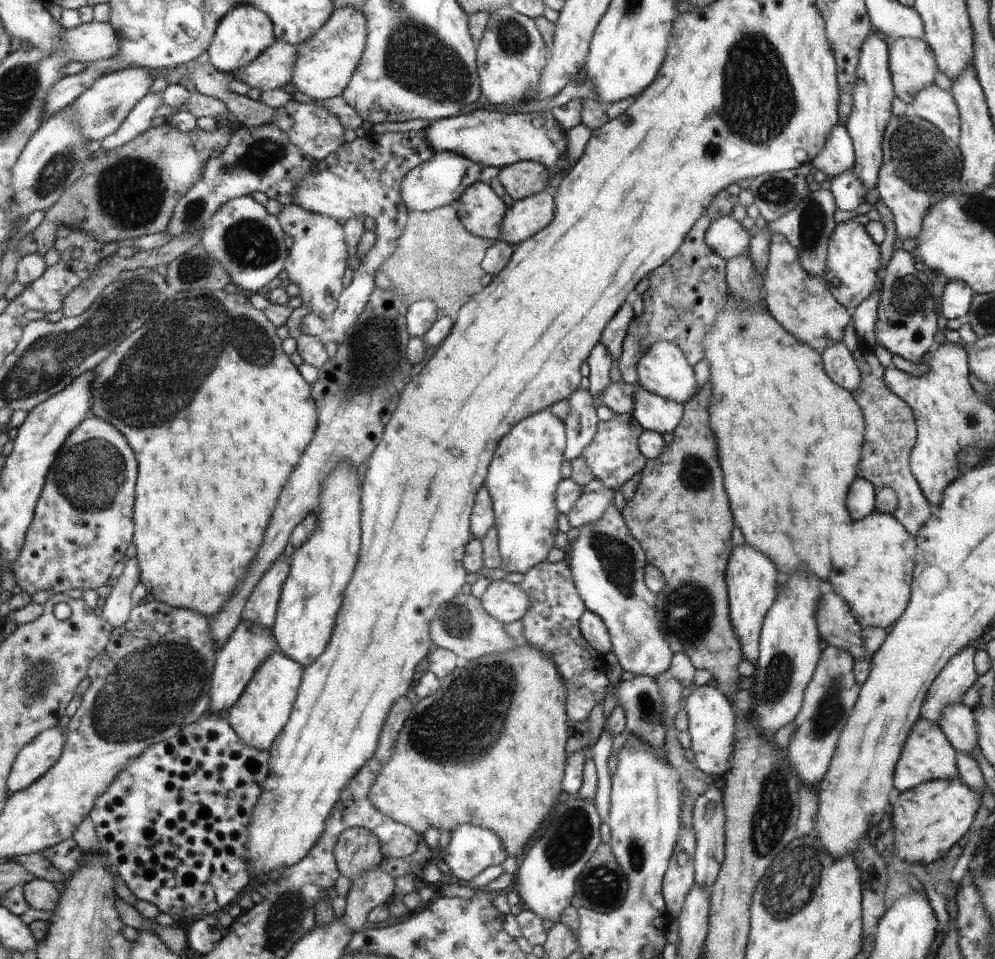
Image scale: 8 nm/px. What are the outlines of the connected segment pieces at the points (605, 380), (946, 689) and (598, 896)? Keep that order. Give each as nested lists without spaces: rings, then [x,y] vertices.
[[[603,342],[595,346],[591,351],[591,357],[588,358],[590,387],[587,390],[591,393],[596,407],[600,405],[601,393],[612,383],[609,376],[613,361]]]
[[[970,647],[958,652],[948,666],[935,679],[924,702],[922,717],[936,723],[942,720],[943,710],[948,705],[962,703],[962,697],[979,678],[974,660],[977,647]]]
[[[604,844],[580,874],[576,897],[587,910],[610,913],[623,904],[630,883],[609,844]]]

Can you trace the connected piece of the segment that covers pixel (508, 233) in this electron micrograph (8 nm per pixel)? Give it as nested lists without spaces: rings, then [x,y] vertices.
[[[545,190],[532,197],[516,201],[510,212],[503,219],[499,229],[498,240],[506,242],[508,245],[518,245],[523,241],[527,241],[528,238],[535,237],[541,229],[546,228],[550,224],[550,220],[552,220],[554,214],[556,214],[556,206],[552,191]]]

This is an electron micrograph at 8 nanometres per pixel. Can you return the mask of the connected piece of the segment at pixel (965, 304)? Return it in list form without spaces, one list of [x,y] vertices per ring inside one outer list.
[[[948,281],[943,295],[940,297],[941,312],[946,319],[966,320],[975,294],[970,286],[959,281]]]

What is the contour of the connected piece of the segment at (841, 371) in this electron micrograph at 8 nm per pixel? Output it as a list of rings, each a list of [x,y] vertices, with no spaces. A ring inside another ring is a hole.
[[[843,341],[829,345],[821,353],[821,358],[826,375],[835,384],[852,391],[861,384],[858,366]]]

